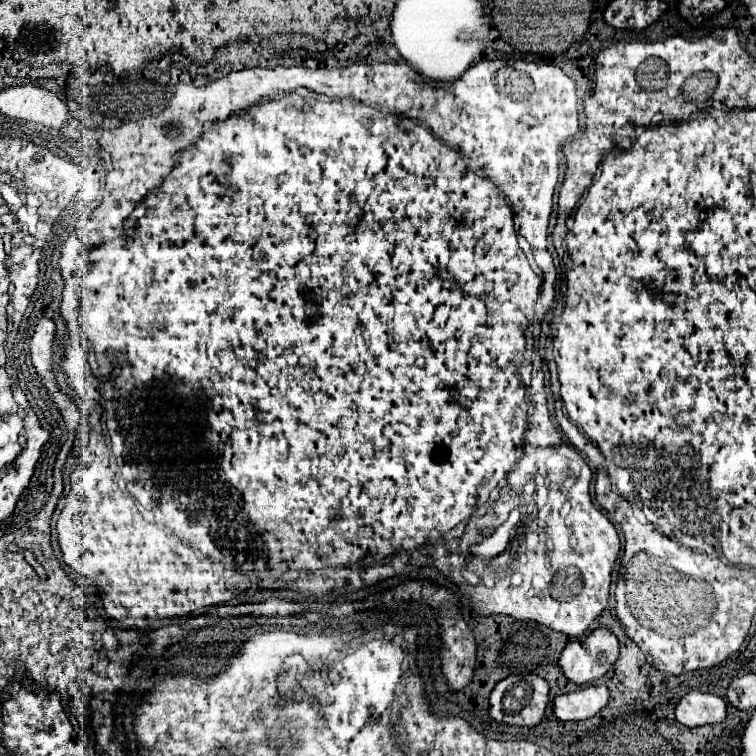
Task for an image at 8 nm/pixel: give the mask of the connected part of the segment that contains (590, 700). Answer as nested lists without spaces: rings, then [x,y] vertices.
[[[599,684],[557,696],[553,700],[553,712],[559,720],[587,720],[595,716],[607,702],[609,688],[605,684]]]

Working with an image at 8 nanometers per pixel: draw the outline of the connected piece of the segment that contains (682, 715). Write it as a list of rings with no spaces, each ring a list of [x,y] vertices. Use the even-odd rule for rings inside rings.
[[[689,692],[685,694],[677,708],[677,722],[689,728],[705,726],[705,724],[719,724],[727,714],[727,704],[721,696],[703,694],[703,692]]]

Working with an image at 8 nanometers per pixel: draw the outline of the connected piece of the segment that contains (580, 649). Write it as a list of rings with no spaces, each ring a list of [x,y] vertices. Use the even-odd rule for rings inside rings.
[[[597,628],[589,636],[571,640],[559,658],[563,674],[575,684],[587,684],[607,674],[619,658],[617,636],[607,628]]]

